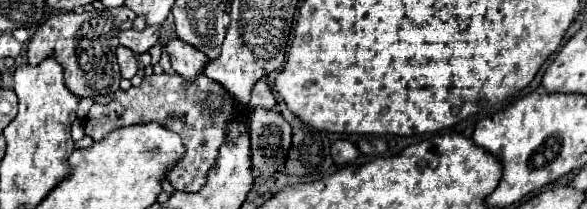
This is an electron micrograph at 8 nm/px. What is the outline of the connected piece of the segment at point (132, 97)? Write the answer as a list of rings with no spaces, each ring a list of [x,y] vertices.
[[[162,73],[144,77],[138,87],[130,87],[128,91],[116,91],[112,105],[92,105],[90,113],[86,115],[84,133],[94,141],[100,141],[114,129],[150,121],[172,129],[182,137],[186,153],[176,169],[168,173],[168,181],[176,191],[196,193],[206,183],[206,173],[218,157],[218,149],[226,137],[226,127],[230,125],[234,115],[234,101],[228,97],[228,93],[224,93],[224,89],[220,89],[220,85],[210,81],[206,75],[200,75],[196,79],[196,85],[188,85],[180,75]]]

